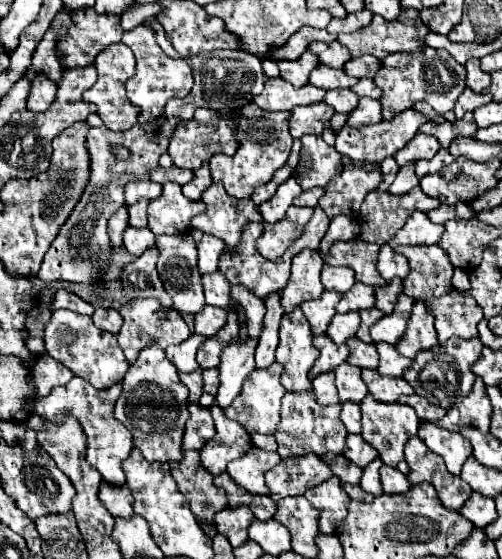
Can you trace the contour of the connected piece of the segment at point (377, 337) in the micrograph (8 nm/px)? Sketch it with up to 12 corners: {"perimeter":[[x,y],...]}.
{"perimeter":[[399,295],[395,311],[377,321],[371,329],[373,343],[397,341],[405,325],[413,299]]}

